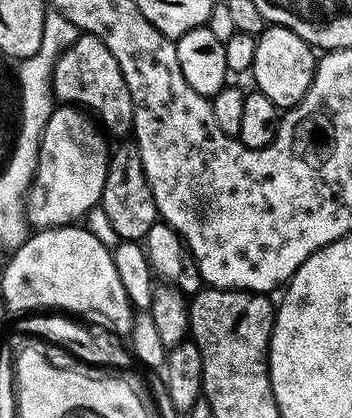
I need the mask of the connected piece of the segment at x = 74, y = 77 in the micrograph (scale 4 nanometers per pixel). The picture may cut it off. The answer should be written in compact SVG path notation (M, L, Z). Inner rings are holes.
M81 33L76 43L57 59L54 82L58 84L61 103L79 104L87 108L99 119L109 135L124 136L127 130L129 133L133 129L130 88L126 88L122 68L118 60L114 60L114 52L110 52L110 48L106 48L98 36Z

